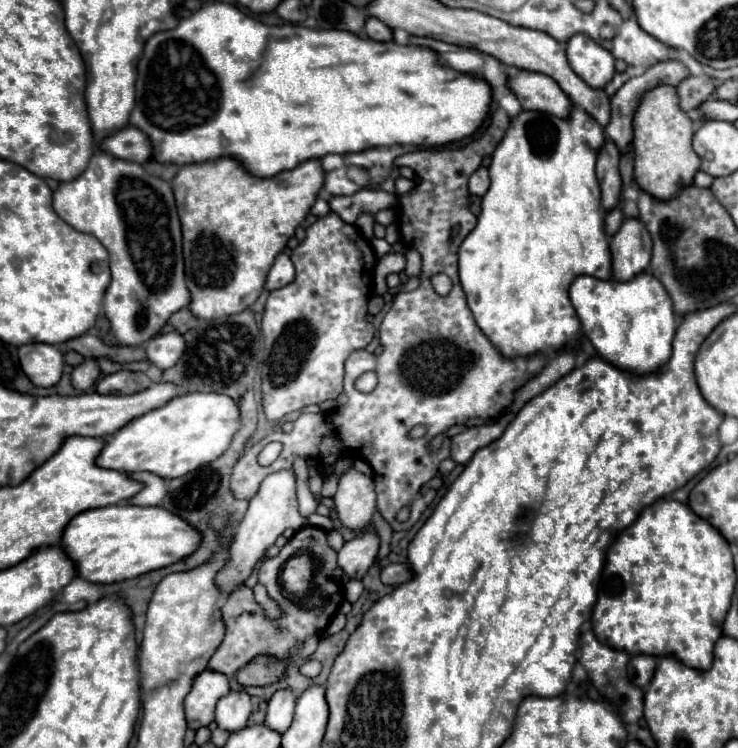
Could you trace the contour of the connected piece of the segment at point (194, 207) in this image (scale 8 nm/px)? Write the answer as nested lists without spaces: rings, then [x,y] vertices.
[[[218,157],[204,163],[184,165],[172,179],[176,207],[184,233],[186,283],[192,293],[190,309],[200,319],[216,319],[248,309],[264,289],[268,269],[276,255],[284,251],[296,227],[310,213],[318,191],[324,185],[324,169],[318,159],[300,163],[296,169],[282,171],[270,179],[250,175],[234,157]]]

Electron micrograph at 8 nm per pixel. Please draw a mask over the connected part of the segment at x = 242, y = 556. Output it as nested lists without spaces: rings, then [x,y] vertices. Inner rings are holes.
[[[278,471],[268,475],[256,497],[250,501],[248,511],[242,519],[242,523],[236,529],[236,535],[230,543],[228,549],[228,561],[226,565],[216,573],[216,587],[222,593],[232,593],[232,589],[238,589],[244,585],[244,581],[250,577],[254,571],[256,563],[266,555],[266,551],[274,545],[274,541],[286,531],[286,529],[302,529],[308,525],[308,519],[298,513],[298,503],[296,503],[296,475],[294,471]]]

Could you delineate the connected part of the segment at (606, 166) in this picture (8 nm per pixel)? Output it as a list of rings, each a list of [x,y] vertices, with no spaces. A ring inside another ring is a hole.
[[[606,141],[596,163],[596,175],[602,189],[602,207],[606,211],[612,211],[620,203],[622,177],[618,171],[618,159],[620,159],[620,151],[612,141]]]

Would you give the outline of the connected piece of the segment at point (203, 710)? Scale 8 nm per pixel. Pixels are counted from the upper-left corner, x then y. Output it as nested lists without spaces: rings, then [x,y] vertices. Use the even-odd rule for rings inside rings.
[[[204,671],[196,677],[192,691],[184,701],[186,721],[190,729],[208,727],[214,721],[214,709],[220,697],[228,695],[230,683],[228,677],[216,671]]]

